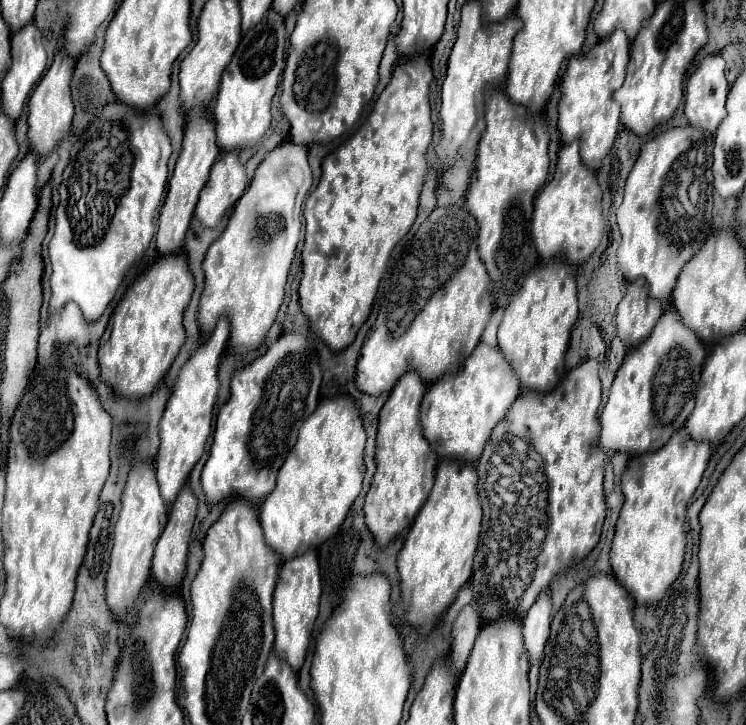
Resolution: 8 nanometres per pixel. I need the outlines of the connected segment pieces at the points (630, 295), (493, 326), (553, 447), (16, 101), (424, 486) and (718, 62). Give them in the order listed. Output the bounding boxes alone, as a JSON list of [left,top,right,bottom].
[[616,279,664,347],[482,307,502,345],[478,363,606,619],[2,23,46,119],[364,371,438,547],[684,55,728,133]]

